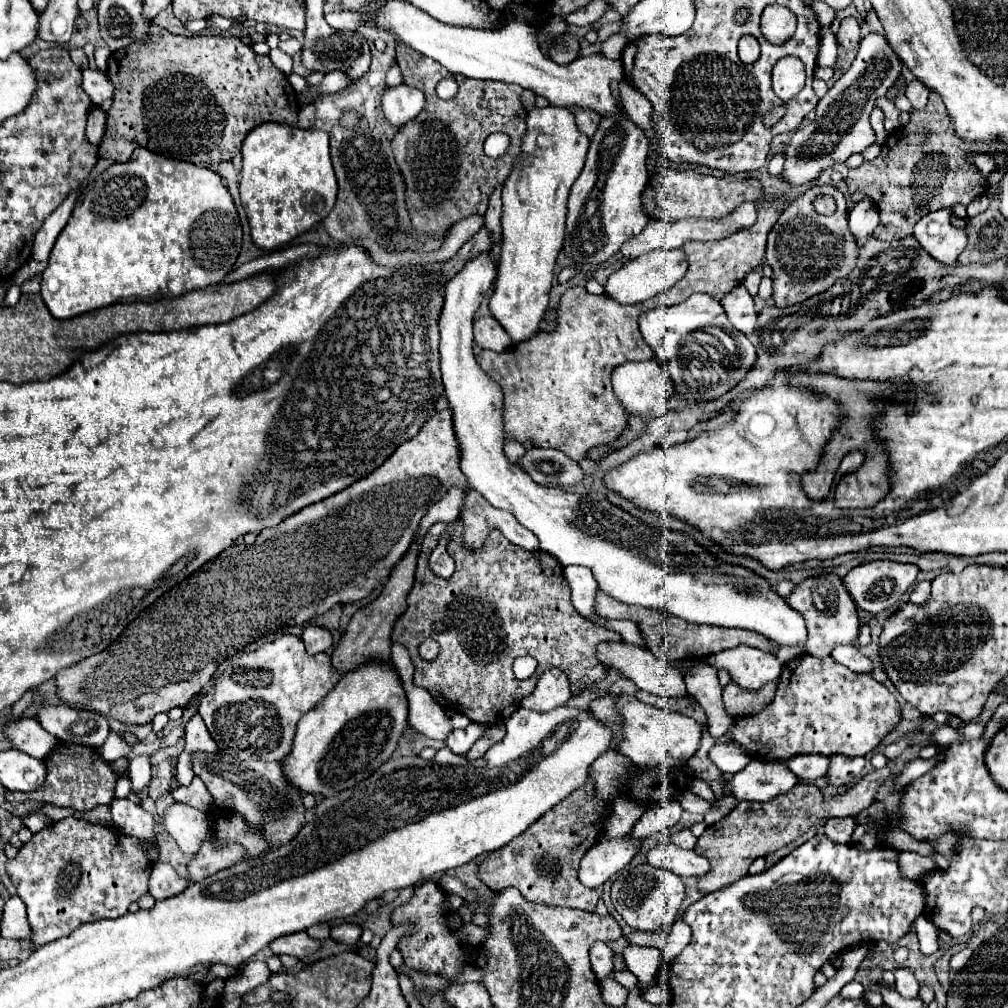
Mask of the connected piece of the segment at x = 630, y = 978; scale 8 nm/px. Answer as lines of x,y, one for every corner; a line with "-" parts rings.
612,972
610,974
618,984
622,984
626,990
640,990
640,982
632,972

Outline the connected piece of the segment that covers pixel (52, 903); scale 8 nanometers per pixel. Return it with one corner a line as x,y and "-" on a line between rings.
68,816
32,834
30,842
20,848
16,858
8,860
6,870
18,888
18,896
28,908
32,942
36,946
44,946
48,942
68,936
82,924
124,916
128,912
128,906
148,892
152,866
154,862
148,862
148,850
144,850
144,842
136,842
136,838
120,834
116,826
92,824
88,820

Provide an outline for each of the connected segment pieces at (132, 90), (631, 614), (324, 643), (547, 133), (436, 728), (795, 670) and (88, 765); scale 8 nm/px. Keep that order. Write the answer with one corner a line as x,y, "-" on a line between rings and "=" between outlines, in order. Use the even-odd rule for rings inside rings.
152,24
150,30
148,30
148,40
144,44
142,42
134,42
126,50
114,52
112,58
108,60
108,70
106,72
108,72
110,82
114,84
114,106
108,110
106,134
104,134
104,138
102,138
100,146
98,146
98,154
100,154
100,158
112,158
116,162
126,162
132,156
132,152
136,148
140,148
140,146
148,148
150,152
162,154
166,158
178,158
178,160
186,160
186,162
200,164
200,166
212,166
212,164
218,164
218,162
228,162
240,152
242,140
252,128
256,128
258,124
264,124
264,122
280,122
280,124
294,126
298,110
300,110
300,102
298,102
296,92
292,90
292,86
286,80
286,76
270,62
270,58
254,54
252,46
244,44
240,38
234,38
234,36
190,36
190,38
186,38
186,36
170,34
168,30
160,28
158,24
-
124,62
126,64
130,62
130,68
132,68
130,72
126,70
126,74
124,74
=
602,590
596,592
596,612
606,618
614,618
614,620
632,620
636,622
636,626
640,628
640,634
644,638
646,648
670,662
670,660
702,660
704,656
746,644
746,646
754,646
766,652
774,652
778,648
776,642
770,642
768,638
764,638
762,634
752,634
748,630
736,630
736,628
718,628
718,626
698,626
698,624
688,624
684,620
678,620
676,616
670,614
660,614
658,610
648,610
642,606
626,606
622,602
616,602
614,598
610,598
608,594
604,594
=
306,626
302,640
306,644
308,654
320,654
320,652
330,652
332,650
332,634
326,628
318,626
=
532,108
526,122
528,132
522,140
522,156
502,190
502,254
494,294
488,304
492,316
512,338
512,344
520,344
540,332
540,322
550,304
556,258
564,244
568,194
584,166
590,144
588,136
576,128
568,108
-
542,136
544,142
548,138
546,148
542,148
=
404,682
408,690
408,702
410,702
410,718
408,722
412,724
418,732
438,740
446,740
446,734
458,727
466,727
471,722
467,716
455,713
451,720
444,718
444,708
432,700
428,690
418,688
410,682
=
802,654
784,664
774,700
758,714
734,718
730,730
722,738
716,738
716,742
732,742
740,746
752,760
760,762
786,762
800,754
844,754
848,758
856,758
870,754
900,722
900,704
888,692
888,688
876,682
870,674
856,674
830,656
820,660
810,654
=
58,742
56,748
46,758
46,782
36,792
8,792
6,800
18,804
22,800
40,800
54,806
70,806
74,810
90,810
100,804
110,804
114,800
114,784
118,776
112,770
112,764
102,760
96,750
72,744
72,742

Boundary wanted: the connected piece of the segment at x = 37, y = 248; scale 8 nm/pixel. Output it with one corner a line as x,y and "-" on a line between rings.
72,192
52,214
48,220
44,220
44,226
36,232
33,242
32,257
36,261
48,260
50,250
58,238
58,234
62,232
62,228
66,226
72,206
78,198
78,192

